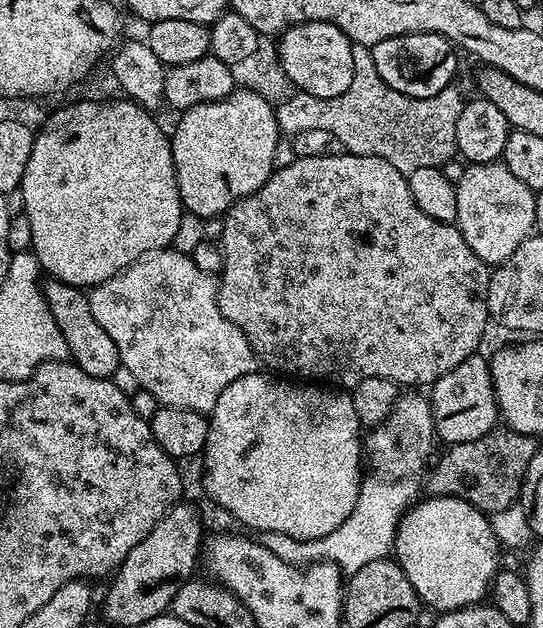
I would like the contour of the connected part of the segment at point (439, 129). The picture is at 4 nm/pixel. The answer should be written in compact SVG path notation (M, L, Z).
M353 44L352 54L354 55L354 79L350 79L350 87L346 87L342 95L334 99L322 99L309 93L292 91L281 105L275 106L276 122L280 124L281 134L315 131L319 127L322 131L330 131L334 139L338 139L338 143L344 145L347 152L386 159L386 163L398 167L398 171L406 175L418 171L418 167L447 166L447 161L457 156L454 131L458 127L458 115L464 106L462 96L460 97L456 87L443 89L438 91L438 95L429 97L402 95L402 91L394 91L394 87L390 87L382 79L382 75L378 75L369 46Z

